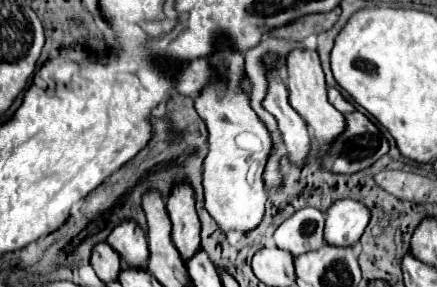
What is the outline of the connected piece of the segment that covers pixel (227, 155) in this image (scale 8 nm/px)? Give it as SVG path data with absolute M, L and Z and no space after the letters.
M220 46L218 54L210 56L212 62L218 60L228 60L230 62L230 72L232 72L232 84L226 84L226 88L222 86L210 86L208 90L204 90L204 94L200 94L200 98L196 98L196 110L202 116L202 120L208 126L210 132L210 152L204 160L204 198L206 198L206 210L208 214L218 222L222 234L228 232L242 232L248 234L252 232L264 218L264 204L266 204L266 190L264 190L264 182L262 182L262 170L264 170L264 162L268 158L268 150L270 150L270 134L268 130L262 126L260 118L256 116L256 112L250 108L250 98L248 94L240 94L240 90L236 90L236 78L240 78L240 70L244 68L244 58L240 56L240 52L232 52L228 50L228 46Z

